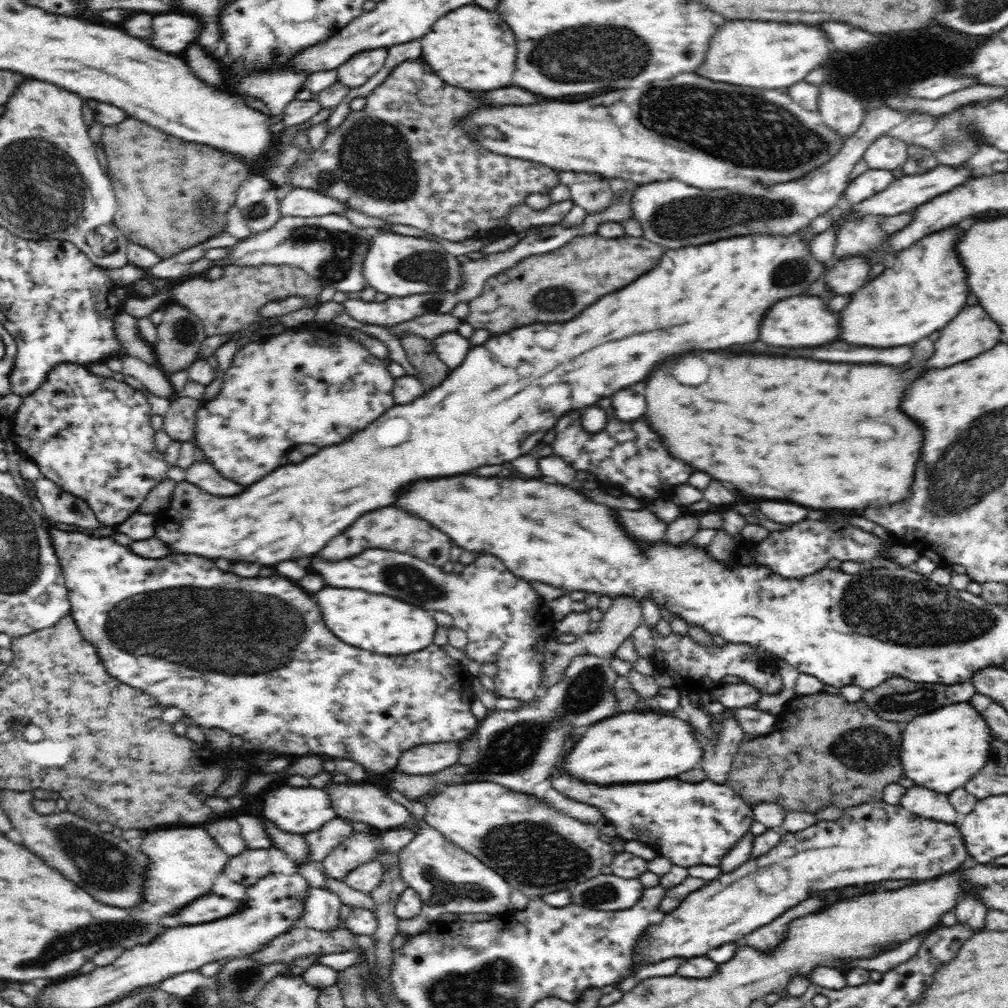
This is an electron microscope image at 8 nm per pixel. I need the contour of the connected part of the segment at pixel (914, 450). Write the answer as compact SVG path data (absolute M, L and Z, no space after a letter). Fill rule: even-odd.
M696 350L698 356L710 364L708 382L700 386L682 384L676 378L670 378L664 370L666 366L652 368L650 376L644 380L644 398L646 398L646 412L644 420L646 424L660 436L666 452L686 462L698 472L704 472L720 482L730 482L736 486L736 490L746 492L756 498L768 498L768 500L790 500L794 504L806 506L806 508L864 508L864 506L888 506L892 502L898 502L906 496L910 490L914 464L920 456L920 430L914 426L912 420L908 420L900 410L898 402L902 392L906 390L910 376L906 378L900 370L894 370L890 366L860 366L860 364L836 364L836 362L818 362L812 358L790 358L790 356L770 356L770 354L748 354L748 352L708 352L708 350Z

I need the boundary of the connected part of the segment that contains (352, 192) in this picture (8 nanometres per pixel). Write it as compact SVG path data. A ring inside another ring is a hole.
M420 57L404 60L367 96L363 110L348 114L342 126L327 136L321 149L309 150L288 170L287 176L294 188L324 193L346 201L352 210L389 224L416 226L446 242L497 240L512 235L513 228L506 223L512 210L527 204L526 198L532 194L549 195L560 184L560 171L484 148L462 124L474 112L492 108L492 102L480 98L482 94L470 90L460 92L456 86L446 84Z

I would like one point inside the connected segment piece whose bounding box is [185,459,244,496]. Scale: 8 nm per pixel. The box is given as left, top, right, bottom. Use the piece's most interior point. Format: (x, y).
(201, 473)

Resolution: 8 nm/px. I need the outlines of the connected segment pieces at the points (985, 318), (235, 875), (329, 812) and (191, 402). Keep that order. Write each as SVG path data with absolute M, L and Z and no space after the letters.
M966 306L946 328L940 330L940 338L936 342L936 356L926 364L920 366L918 374L924 368L942 368L942 366L952 366L958 362L964 362L968 358L980 356L986 350L992 350L996 346L996 342L1000 342L1000 326L988 316L988 312L982 306Z
M246 849L244 854L234 857L232 862L226 864L224 872L230 874L230 879L242 883L242 885L253 885L258 878L264 878L272 873L272 860L268 849Z
M283 783L277 785L269 793L266 792L262 818L268 819L274 826L290 834L310 834L320 830L328 821L337 817L337 813L330 804L329 796L322 788L293 787Z
M188 397L172 398L168 412L163 415L162 429L170 435L172 440L193 439L196 411L204 401Z

